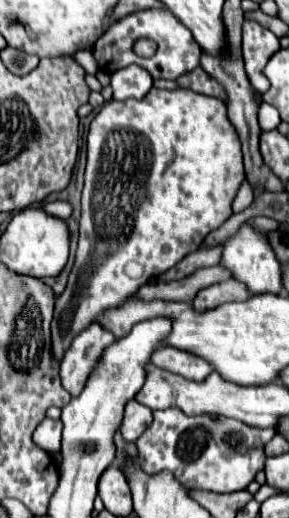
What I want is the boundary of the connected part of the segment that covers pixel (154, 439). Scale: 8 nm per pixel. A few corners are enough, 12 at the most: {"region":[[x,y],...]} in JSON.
{"region":[[153,411],[135,445],[149,475],[233,493],[263,471],[273,429]]}

